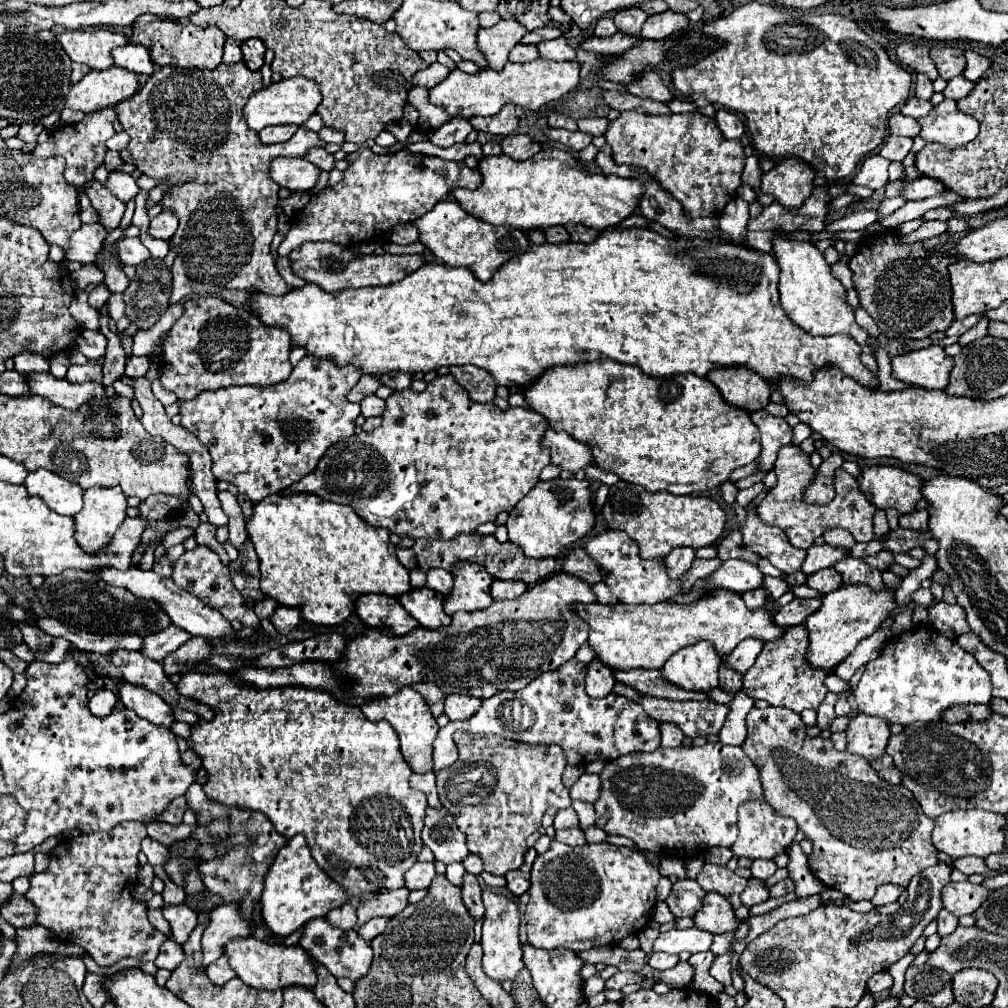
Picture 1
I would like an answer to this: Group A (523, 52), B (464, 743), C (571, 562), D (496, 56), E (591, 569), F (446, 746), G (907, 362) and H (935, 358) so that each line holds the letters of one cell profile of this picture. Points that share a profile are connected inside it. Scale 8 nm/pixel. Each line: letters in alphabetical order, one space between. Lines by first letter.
A
B
C E
D
F
G H

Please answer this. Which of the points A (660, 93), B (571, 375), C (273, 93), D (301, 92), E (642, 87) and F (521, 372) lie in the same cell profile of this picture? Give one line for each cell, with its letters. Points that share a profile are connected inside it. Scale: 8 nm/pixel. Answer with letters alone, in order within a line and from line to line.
A E
B
C D
F

